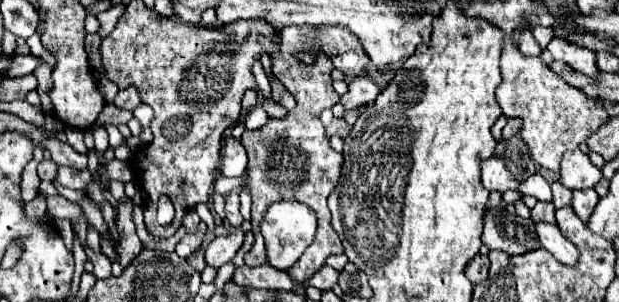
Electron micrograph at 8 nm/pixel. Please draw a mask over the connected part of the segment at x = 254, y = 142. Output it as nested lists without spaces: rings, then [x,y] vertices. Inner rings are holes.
[[[302,24],[302,26],[288,26],[282,30],[282,46],[280,54],[272,54],[272,72],[280,82],[284,82],[286,90],[296,98],[298,106],[288,114],[286,120],[270,120],[264,128],[244,132],[242,144],[248,152],[248,182],[252,194],[252,232],[254,244],[246,252],[244,262],[248,266],[262,266],[268,264],[266,246],[262,244],[260,234],[260,220],[268,206],[278,200],[298,200],[310,206],[318,218],[318,230],[312,244],[304,250],[304,254],[296,260],[294,266],[288,268],[288,276],[302,284],[308,282],[326,262],[330,254],[344,254],[344,246],[330,224],[330,210],[328,210],[328,196],[332,194],[334,186],[342,174],[342,154],[338,154],[326,136],[326,130],[320,122],[320,112],[324,108],[332,108],[340,96],[332,88],[332,58],[328,58],[318,44],[318,26]],[[296,52],[314,52],[316,62],[304,64],[296,58]]]

